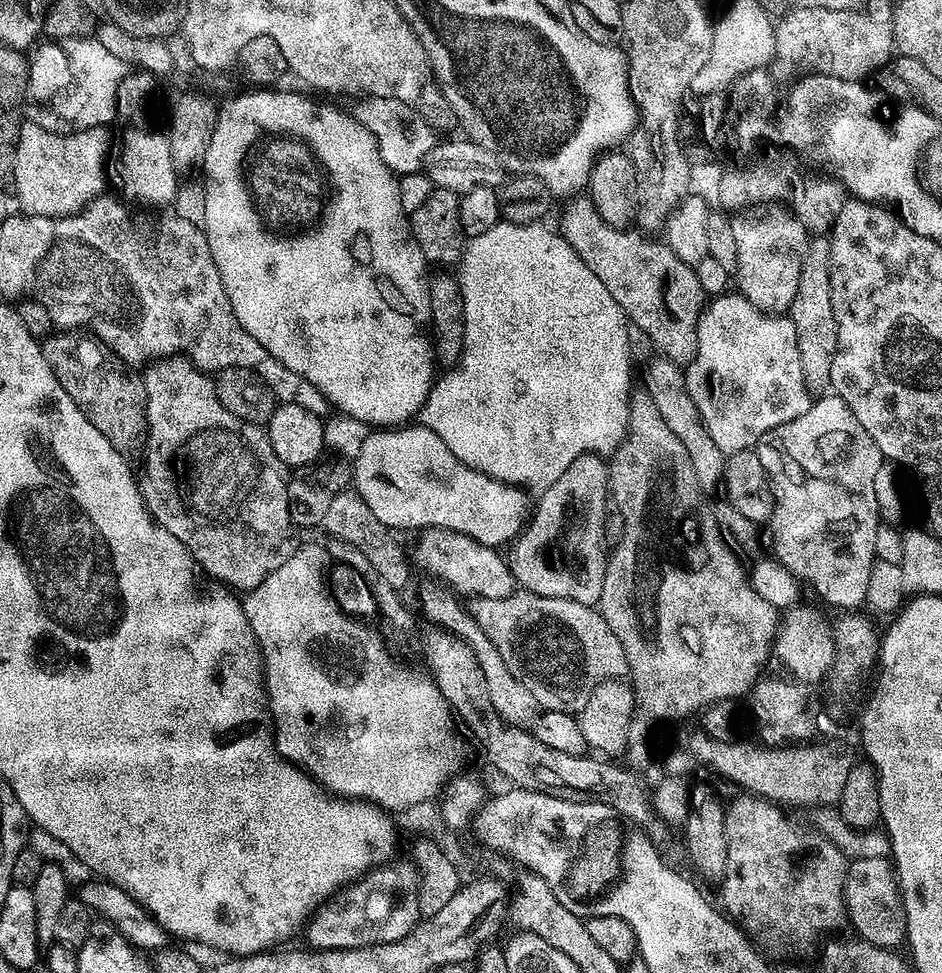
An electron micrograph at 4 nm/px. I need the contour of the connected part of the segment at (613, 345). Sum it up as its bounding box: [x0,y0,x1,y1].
[418,222,632,490]

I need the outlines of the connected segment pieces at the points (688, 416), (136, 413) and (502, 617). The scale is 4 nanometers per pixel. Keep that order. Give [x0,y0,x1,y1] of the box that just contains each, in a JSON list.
[[644,355,725,494],[43,330,146,453],[466,590,628,714]]

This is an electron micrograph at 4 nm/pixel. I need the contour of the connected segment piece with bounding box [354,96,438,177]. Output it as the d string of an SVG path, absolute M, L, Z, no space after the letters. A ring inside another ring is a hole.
M360 98L355 101L354 115L356 120L374 134L374 142L382 145L380 153L382 162L390 171L396 173L397 177L409 175L423 169L424 159L430 154L430 150L438 143L437 133L433 132L431 125L427 123L412 104L404 104L394 98ZM390 130L392 138L386 140Z

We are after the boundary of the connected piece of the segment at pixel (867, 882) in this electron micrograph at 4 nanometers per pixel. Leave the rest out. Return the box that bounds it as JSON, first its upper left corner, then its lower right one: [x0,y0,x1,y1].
[844,854,906,949]

